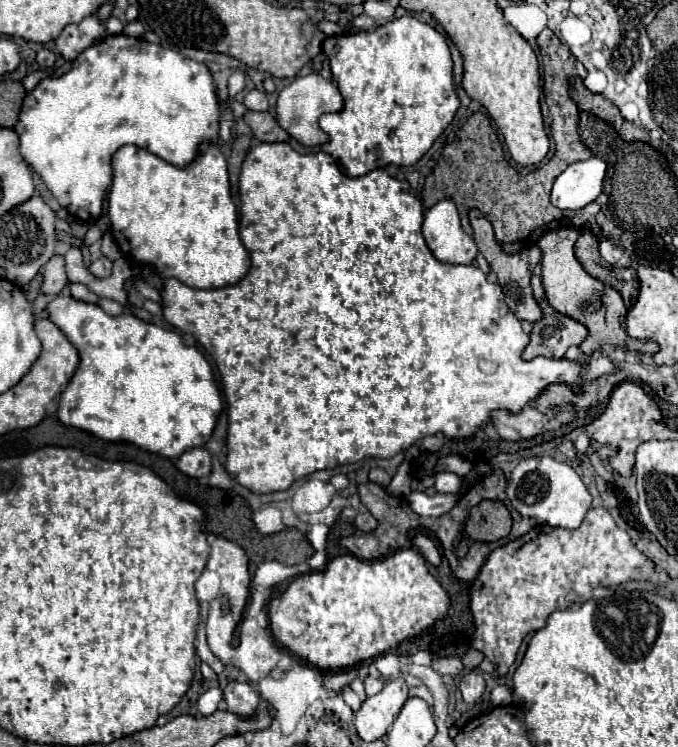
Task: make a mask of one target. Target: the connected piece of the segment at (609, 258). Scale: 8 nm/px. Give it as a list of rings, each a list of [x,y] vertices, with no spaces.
[[[600,238],[600,254],[608,264],[616,264],[624,256],[624,250],[620,250],[620,248],[612,246],[608,240]]]

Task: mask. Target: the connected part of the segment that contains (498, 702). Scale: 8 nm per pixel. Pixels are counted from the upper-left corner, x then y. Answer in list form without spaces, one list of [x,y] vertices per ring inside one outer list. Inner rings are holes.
[[[496,686],[492,690],[492,704],[494,706],[508,706],[508,704],[512,704],[512,692],[506,686]]]

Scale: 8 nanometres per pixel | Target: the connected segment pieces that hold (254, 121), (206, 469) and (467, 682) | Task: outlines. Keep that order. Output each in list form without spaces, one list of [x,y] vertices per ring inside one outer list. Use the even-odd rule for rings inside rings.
[[[248,112],[244,120],[260,142],[288,142],[290,140],[290,134],[268,112]]]
[[[192,448],[176,460],[176,468],[192,478],[202,478],[212,472],[212,454],[206,448]]]
[[[468,672],[460,682],[460,692],[462,692],[462,698],[468,704],[478,702],[480,696],[484,694],[484,678],[482,678],[482,674],[480,672]]]

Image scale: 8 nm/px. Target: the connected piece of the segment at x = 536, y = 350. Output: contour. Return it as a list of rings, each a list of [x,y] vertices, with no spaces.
[[[540,274],[532,276],[532,288],[534,288],[534,298],[538,300],[544,312],[544,318],[534,324],[532,334],[530,334],[530,344],[524,350],[522,358],[524,360],[532,360],[536,356],[546,356],[546,358],[556,358],[556,360],[564,358],[570,346],[582,344],[582,340],[588,336],[588,330],[580,322],[558,314],[548,304]]]

